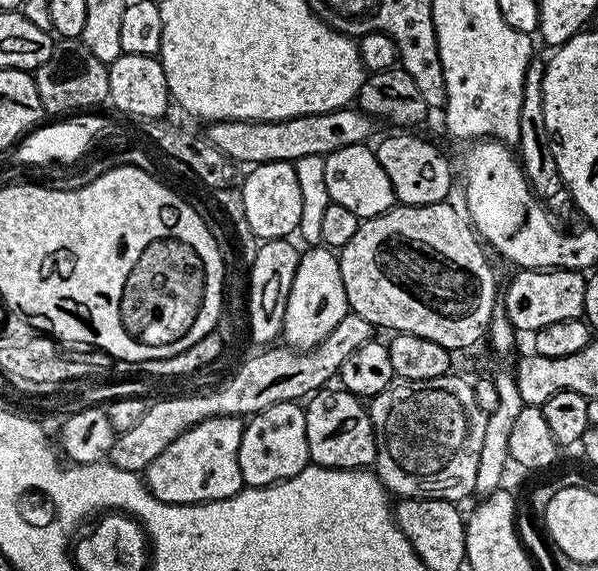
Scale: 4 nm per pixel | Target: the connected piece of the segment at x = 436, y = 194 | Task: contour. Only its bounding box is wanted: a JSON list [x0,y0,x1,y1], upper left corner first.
[374,133,454,207]

